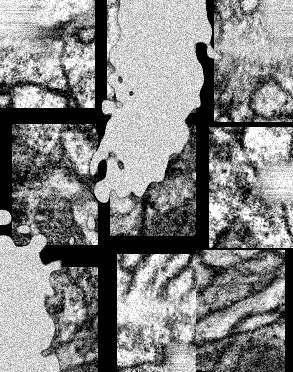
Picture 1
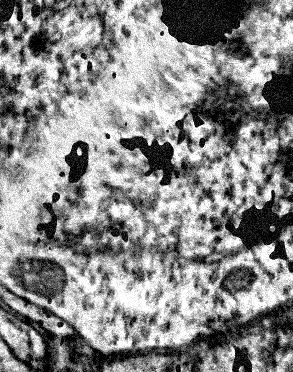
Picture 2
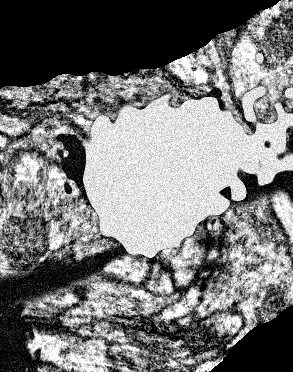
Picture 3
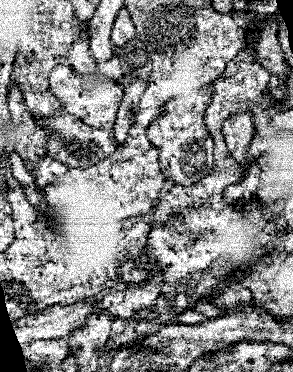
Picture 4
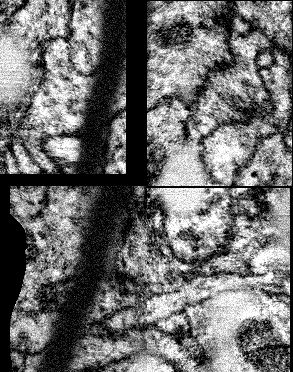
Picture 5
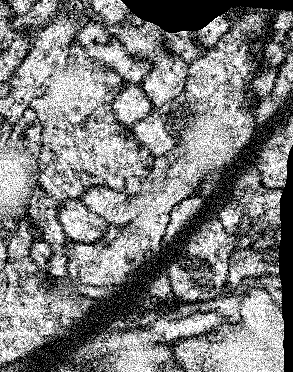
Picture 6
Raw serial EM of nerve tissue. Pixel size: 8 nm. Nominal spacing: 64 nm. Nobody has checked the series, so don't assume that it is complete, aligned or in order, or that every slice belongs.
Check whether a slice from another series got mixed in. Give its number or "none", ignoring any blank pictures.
2

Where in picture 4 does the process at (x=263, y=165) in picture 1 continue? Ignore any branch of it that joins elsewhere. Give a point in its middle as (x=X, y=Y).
(x=186, y=147)

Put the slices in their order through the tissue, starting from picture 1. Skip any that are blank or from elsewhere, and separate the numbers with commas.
1, 6, 5, 3, 4

